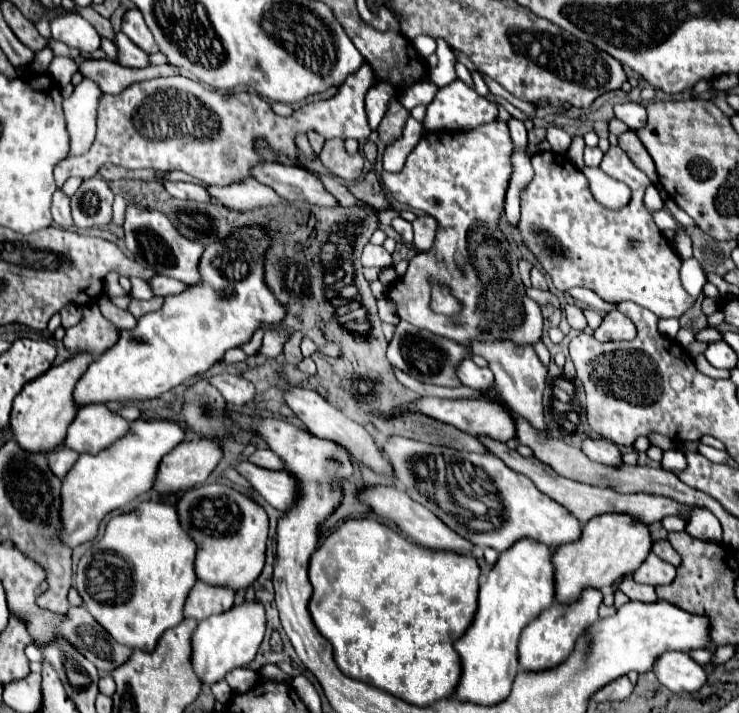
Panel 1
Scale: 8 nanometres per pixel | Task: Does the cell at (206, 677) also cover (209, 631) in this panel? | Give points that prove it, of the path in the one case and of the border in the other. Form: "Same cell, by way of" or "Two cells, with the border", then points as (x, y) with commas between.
Same cell, by way of (209, 676)

